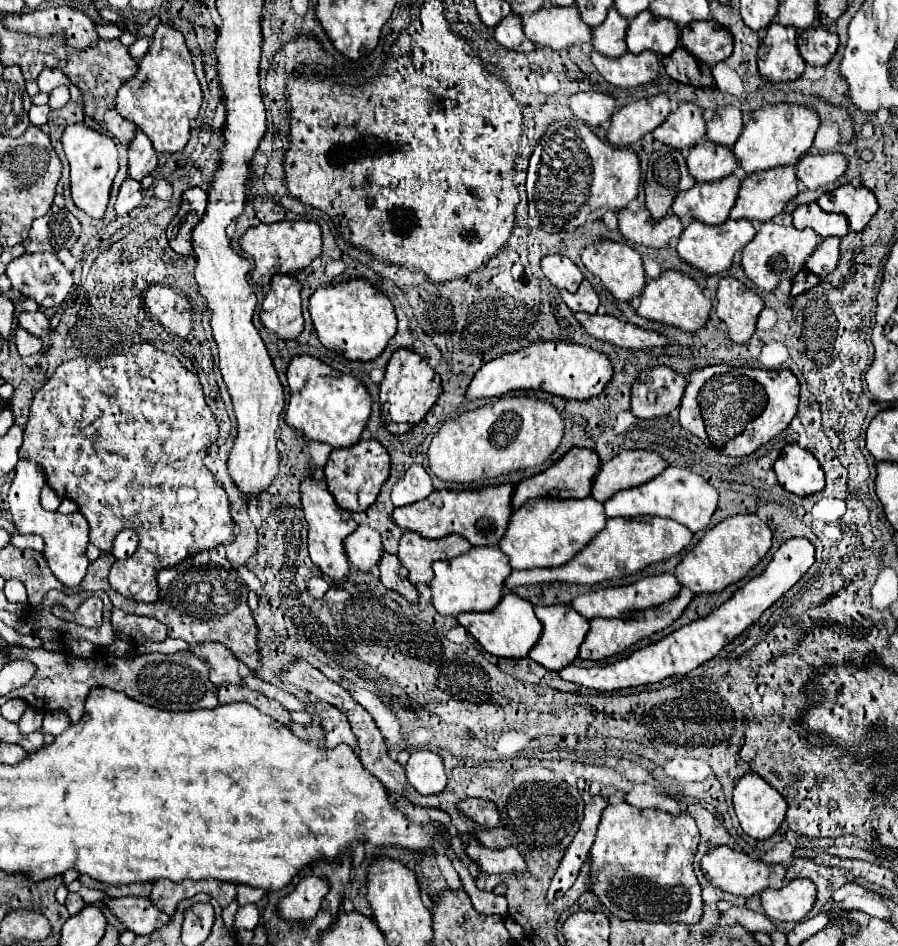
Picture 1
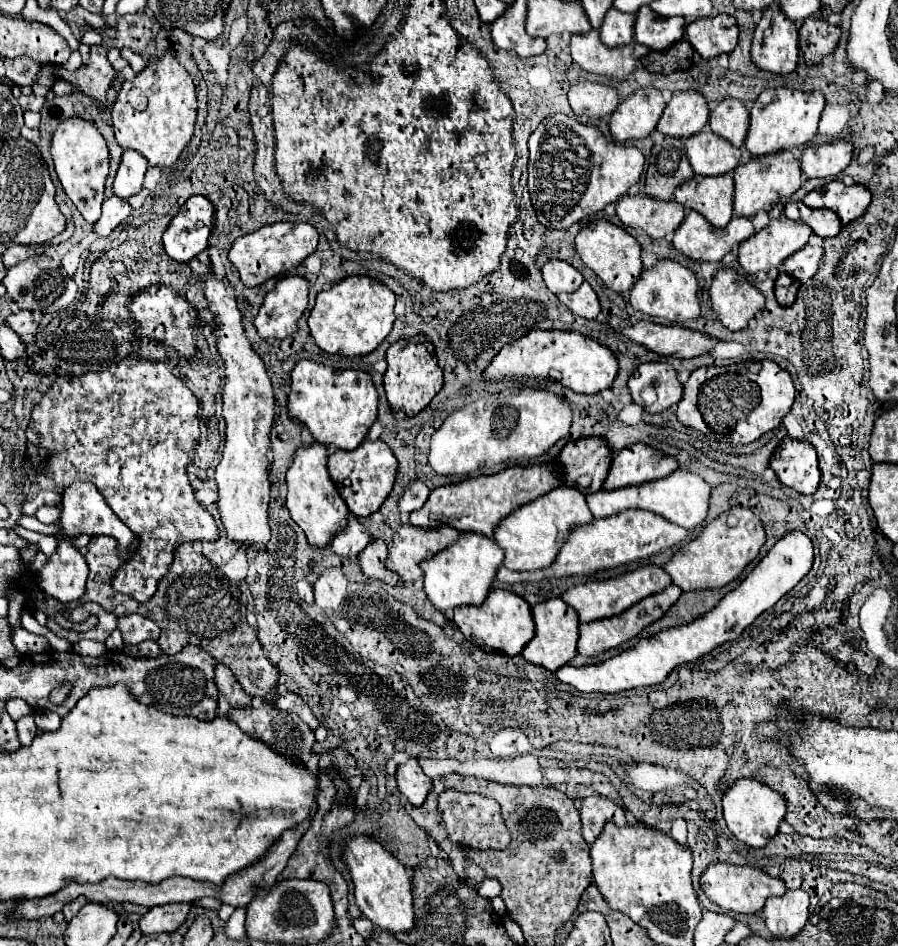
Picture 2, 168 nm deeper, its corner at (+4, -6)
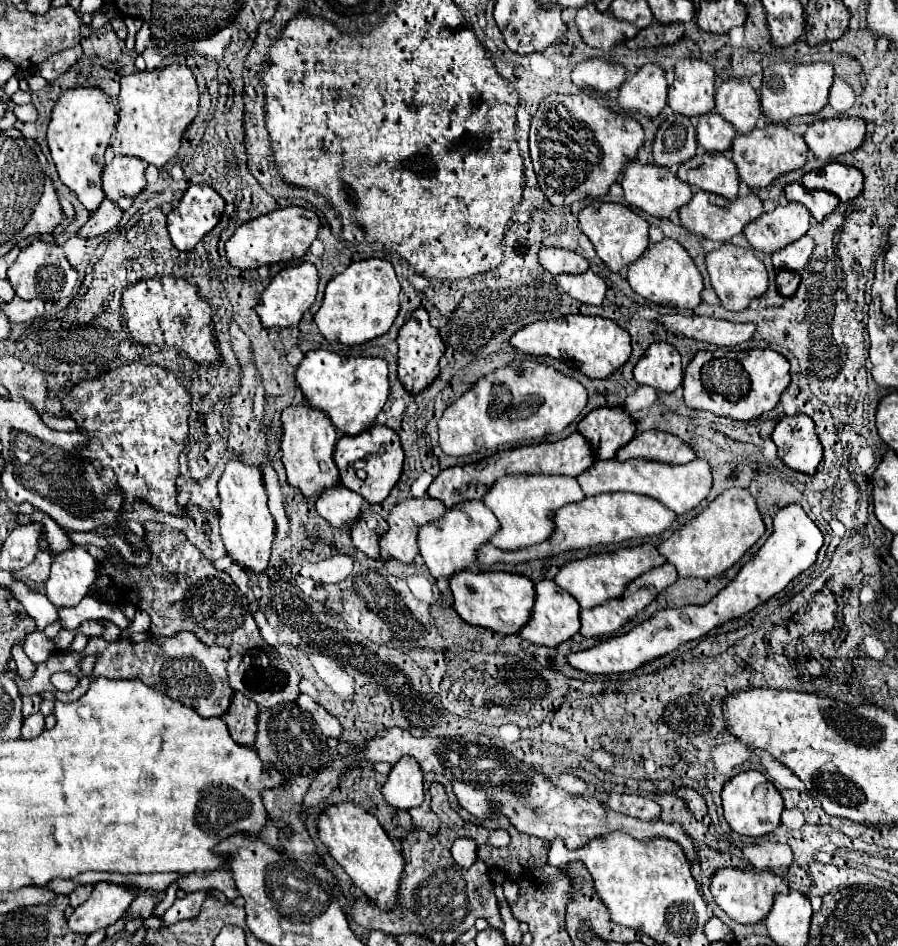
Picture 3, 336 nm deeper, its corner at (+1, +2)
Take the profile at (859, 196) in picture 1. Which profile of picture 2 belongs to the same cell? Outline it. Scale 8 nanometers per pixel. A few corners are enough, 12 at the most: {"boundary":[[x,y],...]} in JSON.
{"boundary":[[831,181],[807,193],[809,209],[831,209],[841,225],[867,211],[871,191]]}

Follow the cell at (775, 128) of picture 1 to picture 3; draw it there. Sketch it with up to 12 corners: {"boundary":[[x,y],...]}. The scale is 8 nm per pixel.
{"boundary":[[830,63],[764,69],[762,111],[786,123],[818,113],[832,85]]}

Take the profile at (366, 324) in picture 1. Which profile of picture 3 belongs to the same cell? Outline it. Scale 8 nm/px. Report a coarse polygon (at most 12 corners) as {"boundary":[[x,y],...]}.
{"boundary":[[386,259],[330,279],[314,323],[332,343],[384,335],[400,283]]}

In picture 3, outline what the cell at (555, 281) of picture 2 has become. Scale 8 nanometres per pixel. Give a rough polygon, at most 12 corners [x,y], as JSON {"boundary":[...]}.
{"boundary":[[542,247],[540,265],[552,275],[584,273],[588,261],[574,251]]}

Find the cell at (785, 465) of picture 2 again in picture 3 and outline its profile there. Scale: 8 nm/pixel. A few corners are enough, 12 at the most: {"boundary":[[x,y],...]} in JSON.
{"boundary":[[782,415],[772,431],[780,459],[806,475],[822,461],[814,421]]}

